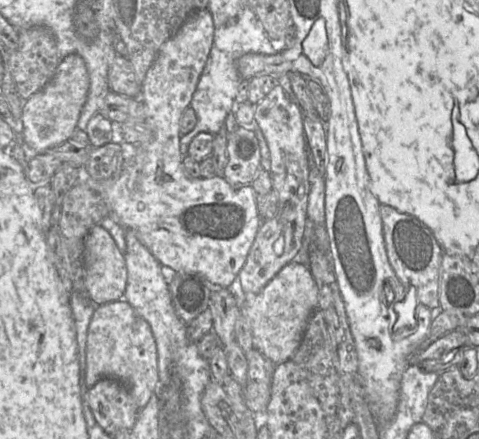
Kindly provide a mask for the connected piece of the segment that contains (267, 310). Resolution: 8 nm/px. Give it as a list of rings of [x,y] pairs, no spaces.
[[[292,261],[259,293],[245,293],[239,309],[250,324],[254,348],[276,365],[290,360],[299,347],[317,302],[318,288],[309,267]]]

